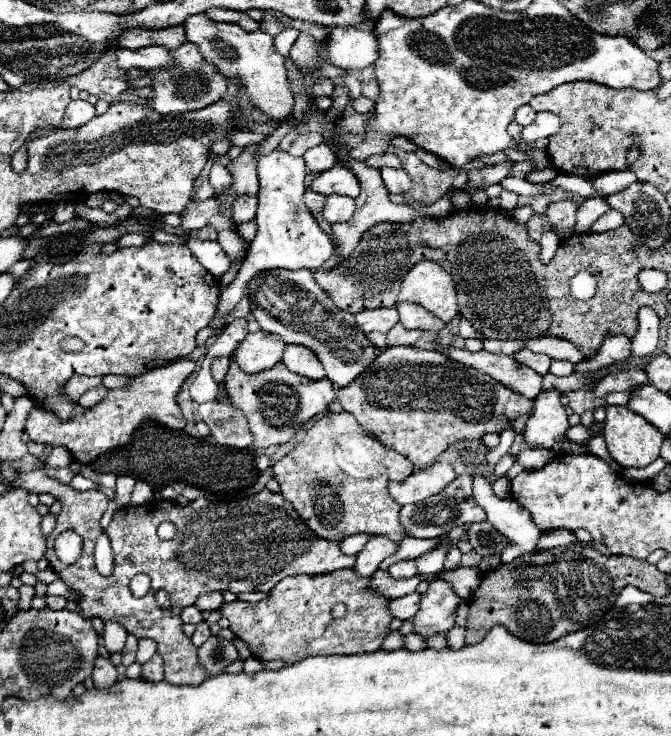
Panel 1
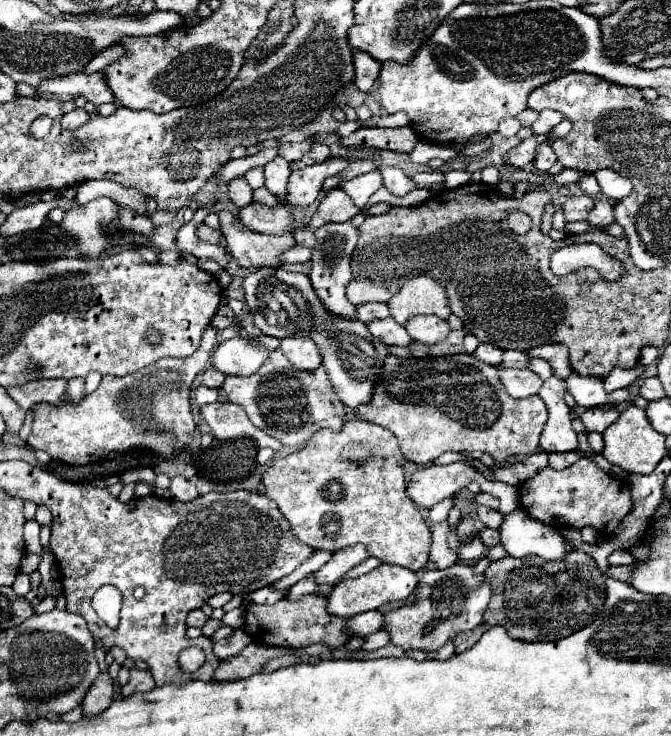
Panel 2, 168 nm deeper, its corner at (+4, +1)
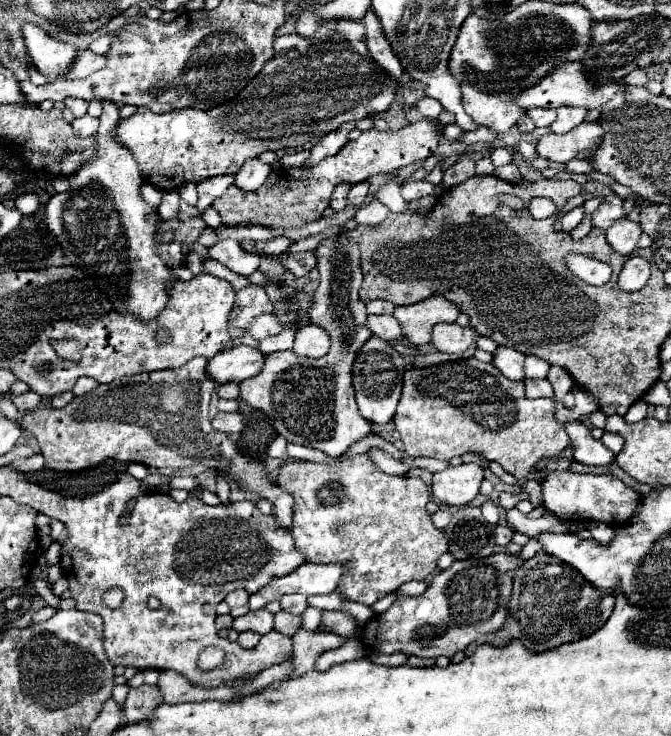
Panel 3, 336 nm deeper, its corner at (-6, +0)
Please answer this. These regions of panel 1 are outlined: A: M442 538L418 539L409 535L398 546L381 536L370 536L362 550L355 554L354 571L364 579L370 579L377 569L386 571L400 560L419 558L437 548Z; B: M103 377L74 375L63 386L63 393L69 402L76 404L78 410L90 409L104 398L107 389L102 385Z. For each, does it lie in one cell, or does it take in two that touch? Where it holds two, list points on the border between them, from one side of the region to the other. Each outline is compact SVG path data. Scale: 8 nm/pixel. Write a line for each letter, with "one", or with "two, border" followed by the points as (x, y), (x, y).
A: two, border (398, 546), (393, 553), (377, 566), (378, 568)
B: two, border (101, 385), (90, 387), (76, 403)

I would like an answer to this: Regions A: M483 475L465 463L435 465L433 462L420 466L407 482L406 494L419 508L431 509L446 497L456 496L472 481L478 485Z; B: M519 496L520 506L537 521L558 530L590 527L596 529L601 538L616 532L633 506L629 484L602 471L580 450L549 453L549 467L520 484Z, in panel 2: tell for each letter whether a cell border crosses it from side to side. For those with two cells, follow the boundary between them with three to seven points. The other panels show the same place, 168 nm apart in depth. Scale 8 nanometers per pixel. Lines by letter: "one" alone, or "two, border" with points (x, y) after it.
A: one
B: two, border (585, 456), (580, 457), (563, 469), (549, 467)

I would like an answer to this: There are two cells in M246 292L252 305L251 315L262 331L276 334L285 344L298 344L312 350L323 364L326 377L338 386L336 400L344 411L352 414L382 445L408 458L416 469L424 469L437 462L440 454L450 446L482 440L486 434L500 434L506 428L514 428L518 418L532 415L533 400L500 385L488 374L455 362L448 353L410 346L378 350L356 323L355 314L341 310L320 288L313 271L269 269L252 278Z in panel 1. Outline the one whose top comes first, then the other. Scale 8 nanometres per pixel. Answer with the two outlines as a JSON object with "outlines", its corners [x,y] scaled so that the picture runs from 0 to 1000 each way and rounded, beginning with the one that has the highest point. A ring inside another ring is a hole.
{"outlines":[[[[401,365],[376,378],[367,397],[376,414],[374,428],[390,450],[411,454],[425,467],[444,467],[465,476],[481,495],[486,512],[504,529],[529,519],[568,481],[531,439],[529,427],[508,421],[477,391],[466,368]]],[[[611,470],[574,473],[529,519],[513,529],[502,529],[501,543],[542,584],[569,605],[596,614],[620,637],[632,637],[651,628],[656,617],[671,606],[718,598],[724,590],[745,590],[754,582],[766,582],[766,573],[778,565],[793,564],[796,553],[794,543],[745,523],[727,508],[678,492],[668,480]]]]}

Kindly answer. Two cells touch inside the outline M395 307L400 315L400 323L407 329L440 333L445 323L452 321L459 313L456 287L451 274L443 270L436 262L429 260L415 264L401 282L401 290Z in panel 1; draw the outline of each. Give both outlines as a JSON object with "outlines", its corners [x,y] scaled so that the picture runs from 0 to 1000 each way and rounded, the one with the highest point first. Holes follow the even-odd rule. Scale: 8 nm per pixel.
{"outlines":[[[[630,353],[618,359],[604,372],[601,383],[598,383],[598,394],[592,404],[592,412],[613,410],[621,416],[629,416],[642,427],[650,428],[651,432],[660,435],[663,439],[674,436],[677,429],[684,425],[684,416],[681,416],[680,390],[674,375],[666,367],[660,367],[650,356]]],[[[613,410],[592,412],[589,417],[596,428],[595,435],[610,448],[639,450],[644,452],[656,452],[663,444],[663,438],[642,427],[629,416],[621,416]]]]}

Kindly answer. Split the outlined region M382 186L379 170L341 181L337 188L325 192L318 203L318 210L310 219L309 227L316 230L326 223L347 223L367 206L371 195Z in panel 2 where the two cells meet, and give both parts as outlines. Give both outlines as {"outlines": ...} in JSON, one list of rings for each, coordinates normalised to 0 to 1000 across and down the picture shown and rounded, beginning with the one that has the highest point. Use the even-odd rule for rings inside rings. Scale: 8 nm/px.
{"outlines":[[[[565,231],[535,238],[525,245],[508,246],[502,255],[519,264],[526,276],[537,285],[547,280],[550,269],[562,257],[571,253],[571,243]]],[[[507,255],[493,257],[484,261],[459,306],[471,313],[486,303],[517,303],[537,287],[519,264]]]]}

